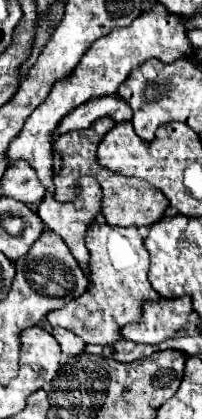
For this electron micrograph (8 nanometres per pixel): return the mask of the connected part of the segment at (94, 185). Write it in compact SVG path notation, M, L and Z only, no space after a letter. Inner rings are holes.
M88 176L80 178L78 186L80 186L78 198L74 202L68 202L68 204L60 204L60 202L54 200L52 194L46 194L42 198L40 206L38 206L38 216L42 218L42 222L44 222L44 226L48 230L52 230L52 232L56 232L58 236L64 238L66 246L70 248L72 256L80 264L82 272L86 276L90 276L88 274L88 258L90 258L90 254L86 250L86 232L88 232L88 226L92 226L94 220L100 216L100 210L102 210L102 190L100 190L100 184L94 178L88 178Z

